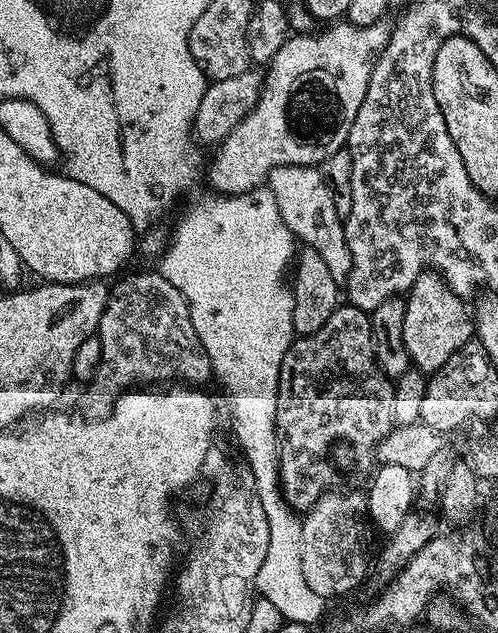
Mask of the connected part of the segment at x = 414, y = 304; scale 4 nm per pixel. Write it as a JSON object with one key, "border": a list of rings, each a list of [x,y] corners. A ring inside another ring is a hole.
{"border":[[[425,270],[422,272],[421,275],[418,276],[417,282],[414,283],[414,286],[411,287],[411,291],[406,295],[406,304],[405,304],[405,312],[404,312],[404,322],[403,322],[403,330],[402,330],[402,340],[404,342],[404,346],[406,348],[406,352],[409,355],[409,359],[412,362],[412,365],[418,369],[423,367],[423,364],[427,364],[427,374],[434,374],[451,361],[451,356],[455,352],[462,351],[468,344],[466,344],[470,339],[472,341],[473,335],[474,335],[474,319],[472,316],[472,313],[470,312],[470,309],[466,308],[465,304],[466,301],[456,295],[455,292],[452,291],[450,287],[445,283],[445,281],[442,278],[442,275],[439,275],[436,271],[433,270]]]}

